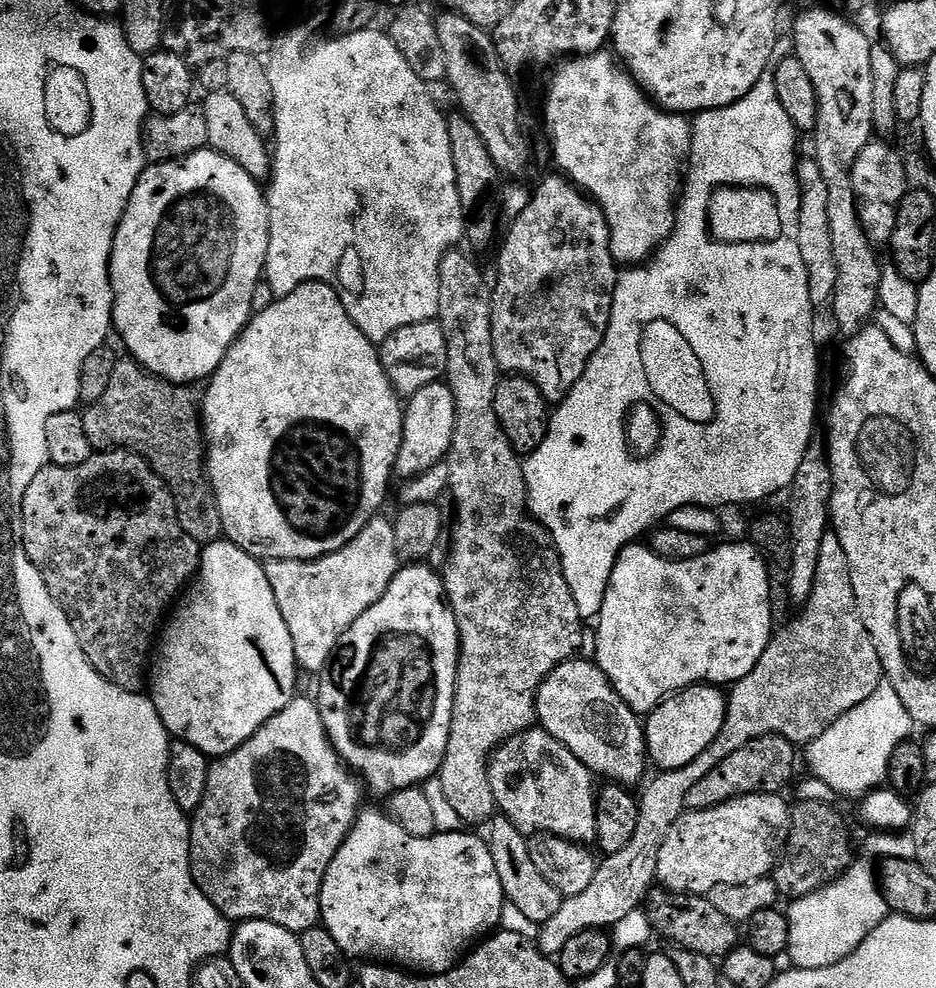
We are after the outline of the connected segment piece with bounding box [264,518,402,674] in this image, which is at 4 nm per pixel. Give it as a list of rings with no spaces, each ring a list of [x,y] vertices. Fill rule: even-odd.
[[[373,518],[351,542],[342,546],[342,550],[329,556],[323,556],[317,560],[269,560],[264,564],[266,582],[270,582],[270,590],[274,590],[274,602],[278,602],[278,610],[282,610],[282,619],[286,622],[286,630],[290,630],[290,642],[294,642],[296,663],[305,673],[319,674],[327,668],[328,661],[331,660],[336,645],[340,643],[342,634],[346,634],[346,630],[350,630],[350,626],[354,626],[354,622],[358,622],[358,618],[362,618],[362,614],[366,614],[366,610],[370,610],[370,606],[374,606],[374,602],[378,602],[382,598],[382,594],[386,594],[390,582],[402,567],[402,562],[398,558],[398,546],[394,546],[394,523],[391,519],[380,519]]]

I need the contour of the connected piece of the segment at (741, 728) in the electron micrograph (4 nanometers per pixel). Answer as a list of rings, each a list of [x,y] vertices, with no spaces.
[[[829,530],[822,538],[822,550],[818,558],[818,574],[814,574],[814,586],[807,602],[797,620],[792,620],[784,629],[777,631],[772,641],[766,646],[762,658],[758,658],[758,666],[746,674],[737,684],[731,685],[727,693],[727,714],[714,742],[698,754],[684,767],[673,772],[661,771],[652,781],[643,785],[644,793],[639,793],[640,813],[638,814],[638,830],[634,830],[634,838],[618,854],[604,856],[599,861],[594,882],[582,890],[582,894],[567,897],[564,904],[550,918],[550,922],[540,925],[538,947],[549,958],[559,957],[562,946],[574,938],[574,934],[582,934],[591,928],[611,929],[626,914],[637,911],[645,903],[650,889],[657,883],[656,867],[658,866],[658,850],[662,850],[662,842],[666,842],[666,834],[676,827],[678,818],[686,811],[686,794],[690,786],[702,778],[702,774],[710,774],[715,766],[730,758],[743,746],[766,736],[782,736],[797,746],[806,746],[829,729],[829,726],[844,716],[854,706],[866,702],[878,686],[885,683],[882,662],[878,658],[878,650],[874,650],[874,642],[870,642],[870,634],[866,634],[866,626],[862,626],[862,618],[858,614],[858,606],[854,598],[854,586],[850,582],[850,566],[846,562],[846,554],[842,550],[842,542],[838,542],[835,532]]]

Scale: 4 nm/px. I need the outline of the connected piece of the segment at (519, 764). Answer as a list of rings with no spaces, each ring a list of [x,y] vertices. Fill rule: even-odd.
[[[533,726],[500,745],[488,762],[488,782],[499,815],[514,822],[522,835],[543,834],[595,845],[597,781],[590,769],[543,728]]]

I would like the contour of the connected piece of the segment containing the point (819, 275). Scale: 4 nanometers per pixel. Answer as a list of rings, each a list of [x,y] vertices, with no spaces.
[[[801,159],[796,166],[796,179],[800,181],[800,217],[798,218],[798,250],[806,262],[810,302],[813,306],[827,305],[834,294],[837,270],[834,266],[834,246],[830,246],[828,218],[828,187],[818,170],[815,159]]]

